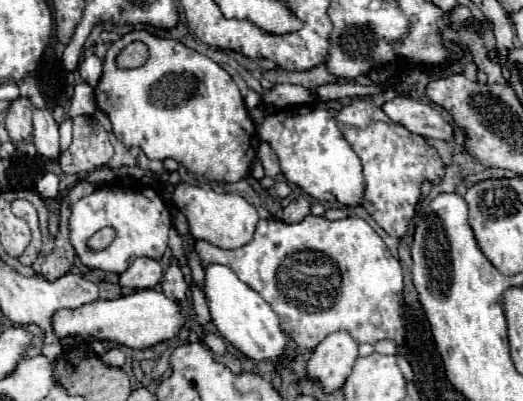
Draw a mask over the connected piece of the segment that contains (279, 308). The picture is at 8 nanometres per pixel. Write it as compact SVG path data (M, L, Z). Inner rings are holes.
M307 216L303 222L299 222L299 224L285 224L285 222L281 222L281 220L259 220L259 224L257 224L257 230L255 230L255 236L253 236L253 240L249 242L249 244L245 244L245 246L241 246L241 248L235 248L235 250L221 250L221 248L217 248L217 246L213 246L213 244L209 244L209 242L205 242L205 240L193 240L193 236L191 234L179 234L181 238L183 238L183 248L185 248L185 254L189 252L189 250L195 250L197 254L199 254L199 260L201 260L201 266L209 266L209 264L223 264L223 266L227 266L227 268L231 268L235 274L237 274L237 278L241 280L241 282L245 282L249 288L253 288L271 308L273 308L273 312L279 316L279 320L281 320L281 328L283 328L283 332L287 334L287 336L291 336L295 342L297 342L297 346L301 346L301 348L305 348L305 350L313 350L325 336L329 336L331 332L337 332L337 330L347 330L357 342L369 342L369 344L375 344L375 342L379 342L379 340L385 340L385 338L389 338L389 340L393 340L393 342L397 342L397 354L401 354L401 356L407 356L409 354L409 350L407 350L407 346L405 346L405 326L403 326L403 318L401 318L401 294L403 294L403 270L401 270L401 264L399 264L399 260L397 258L393 258L391 254L389 254L389 250L387 250L387 246L383 244L383 240L381 240L381 236L365 222L365 220L361 220L361 218L357 218L357 216L351 216L351 218L343 218L343 220L335 220L335 222L331 222L331 220L325 220L325 218L319 218L319 216ZM373 312L379 312L381 314L381 324L379 326L373 326L371 324L371 314Z

